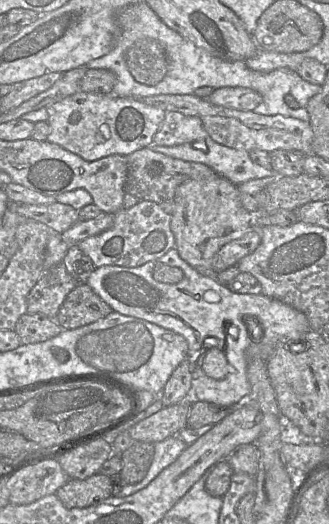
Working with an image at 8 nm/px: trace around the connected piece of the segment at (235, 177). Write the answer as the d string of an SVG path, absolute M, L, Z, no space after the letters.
M210 136L204 142L208 147L206 151L196 149L188 143L177 146L152 143L149 148L172 158L204 164L236 185L275 174L272 167L265 168L254 163L245 150L222 145Z

